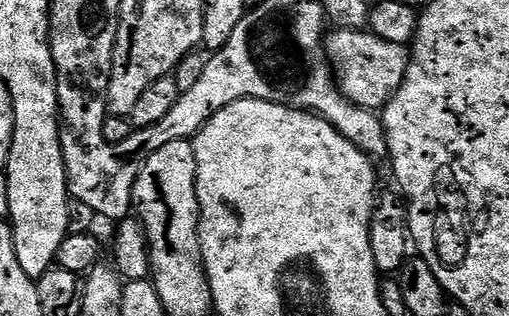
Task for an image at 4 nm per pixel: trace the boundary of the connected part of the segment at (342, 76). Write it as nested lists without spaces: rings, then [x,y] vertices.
[[[336,29],[327,36],[328,61],[342,94],[354,105],[366,108],[367,111],[379,112],[398,93],[402,81],[408,72],[409,52],[405,45],[394,45],[382,41],[382,37],[371,31],[351,31]]]

